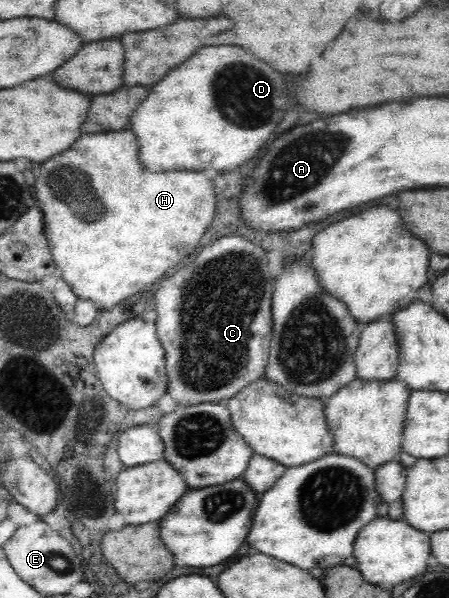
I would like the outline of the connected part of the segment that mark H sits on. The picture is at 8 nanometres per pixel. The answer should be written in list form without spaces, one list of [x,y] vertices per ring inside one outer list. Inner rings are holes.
[[[131,130],[83,134],[67,152],[47,162],[43,172],[51,172],[35,182],[37,206],[44,217],[44,233],[48,240],[56,272],[71,287],[79,300],[90,300],[107,311],[129,297],[155,284],[167,268],[187,258],[205,234],[216,211],[214,181],[208,172],[149,172],[138,159],[138,144]]]

